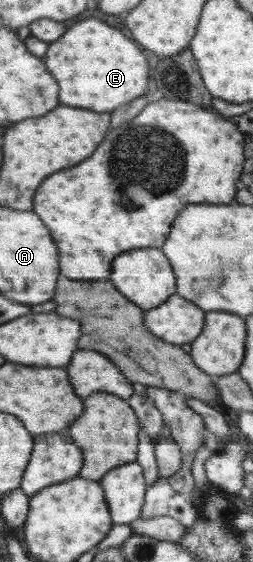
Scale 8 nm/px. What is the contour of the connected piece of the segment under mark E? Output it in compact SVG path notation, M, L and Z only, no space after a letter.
M98 18L76 22L50 46L48 70L62 84L64 104L92 108L94 112L112 112L114 108L140 98L148 78L148 64L136 42Z

